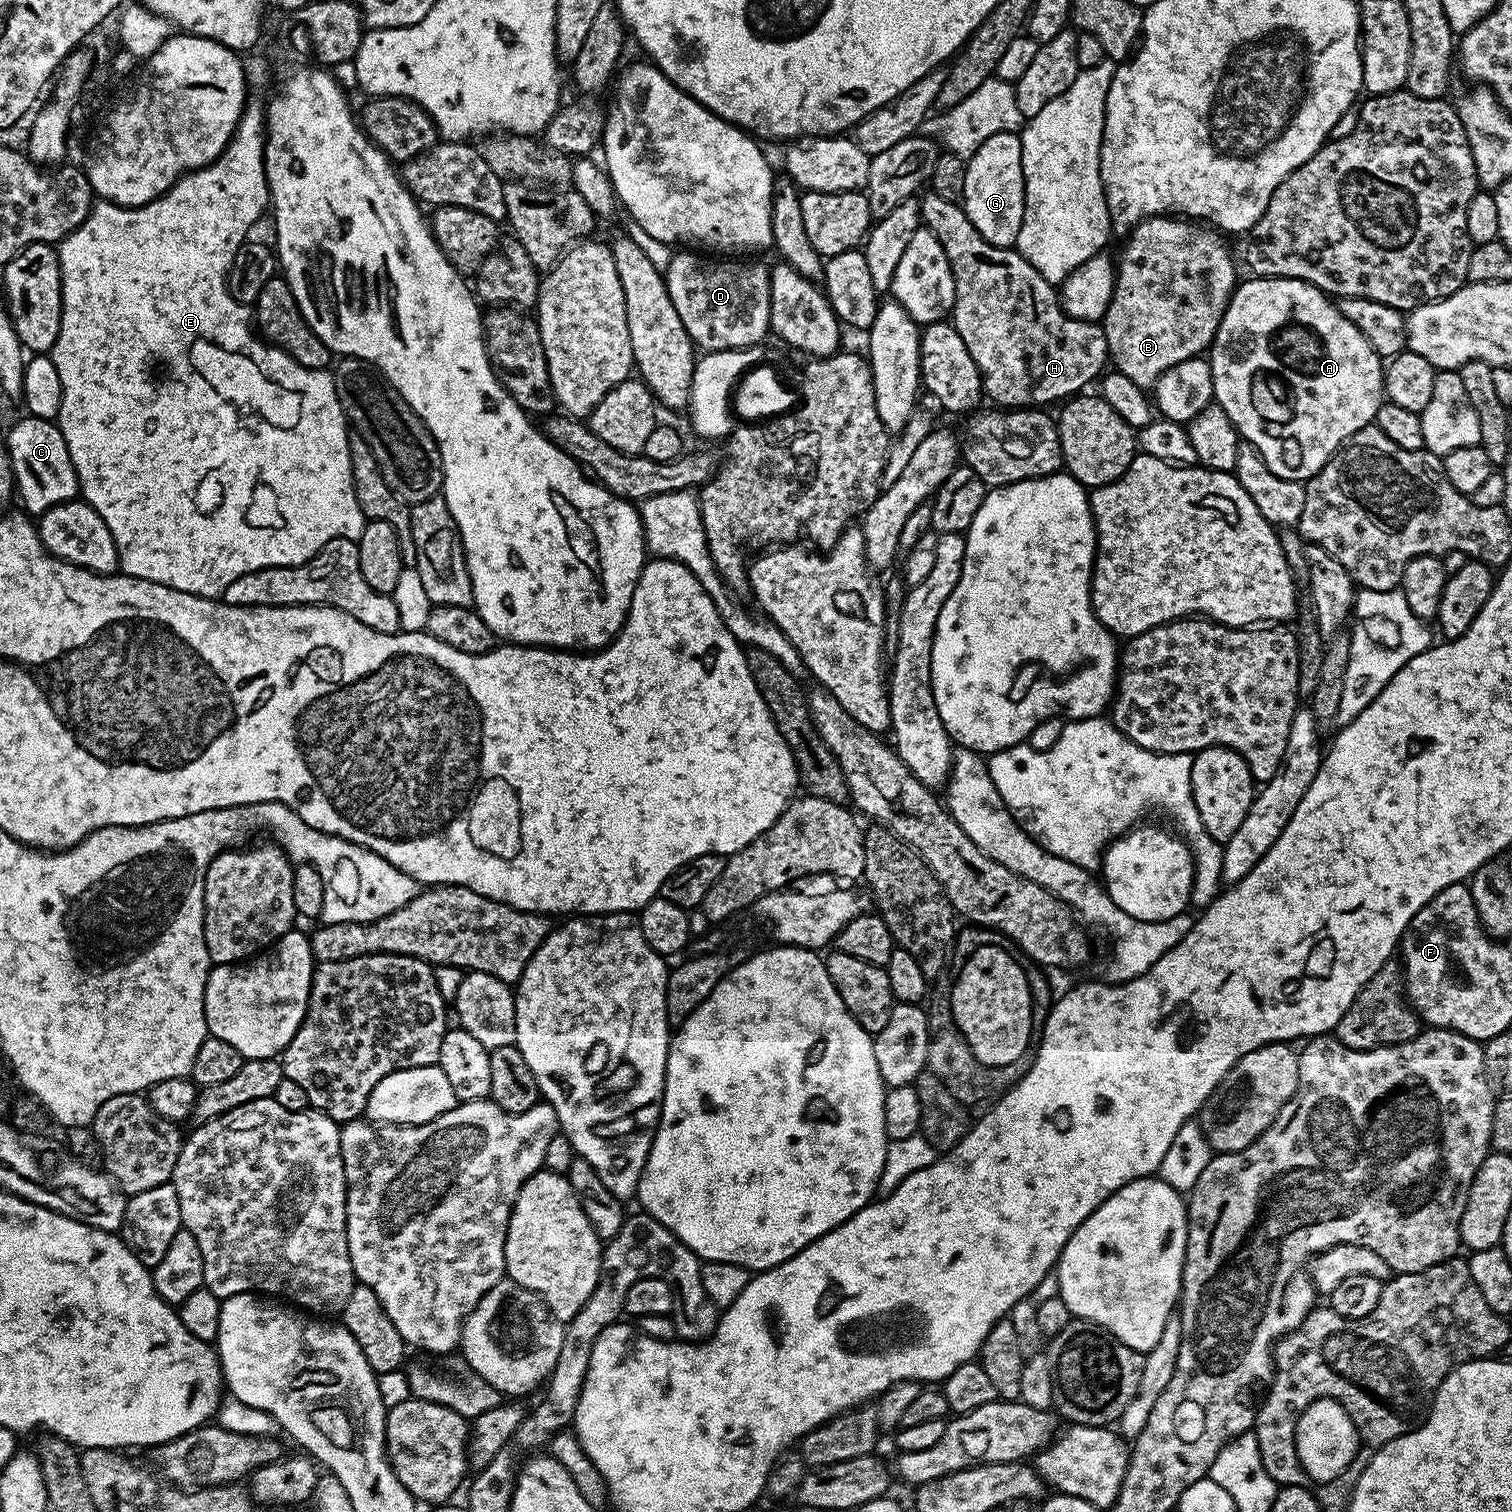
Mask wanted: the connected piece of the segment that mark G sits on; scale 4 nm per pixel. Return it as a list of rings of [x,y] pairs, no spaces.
[[[1015,132],[993,134],[987,138],[979,146],[977,152],[966,160],[968,169],[966,170],[966,186],[962,197],[962,207],[966,215],[970,218],[970,222],[974,222],[974,230],[978,230],[978,234],[982,234],[982,238],[986,238],[986,242],[990,242],[999,248],[1010,248],[1015,245],[1018,238],[1018,230],[1022,230],[1022,222],[1024,221],[1024,175],[1022,174],[1022,142],[1019,135]]]

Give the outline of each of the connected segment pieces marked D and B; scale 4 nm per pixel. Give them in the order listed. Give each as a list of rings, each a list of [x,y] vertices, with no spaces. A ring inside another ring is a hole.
[[[680,250],[666,269],[664,281],[670,290],[670,302],[674,302],[674,310],[678,310],[693,345],[705,353],[755,348],[770,336],[769,265],[743,264],[740,260]]]
[[[1175,215],[1150,216],[1127,233],[1120,257],[1115,257],[1116,281],[1102,327],[1115,371],[1148,390],[1166,370],[1207,353],[1220,325],[1232,293],[1236,291],[1236,260],[1215,227]]]

